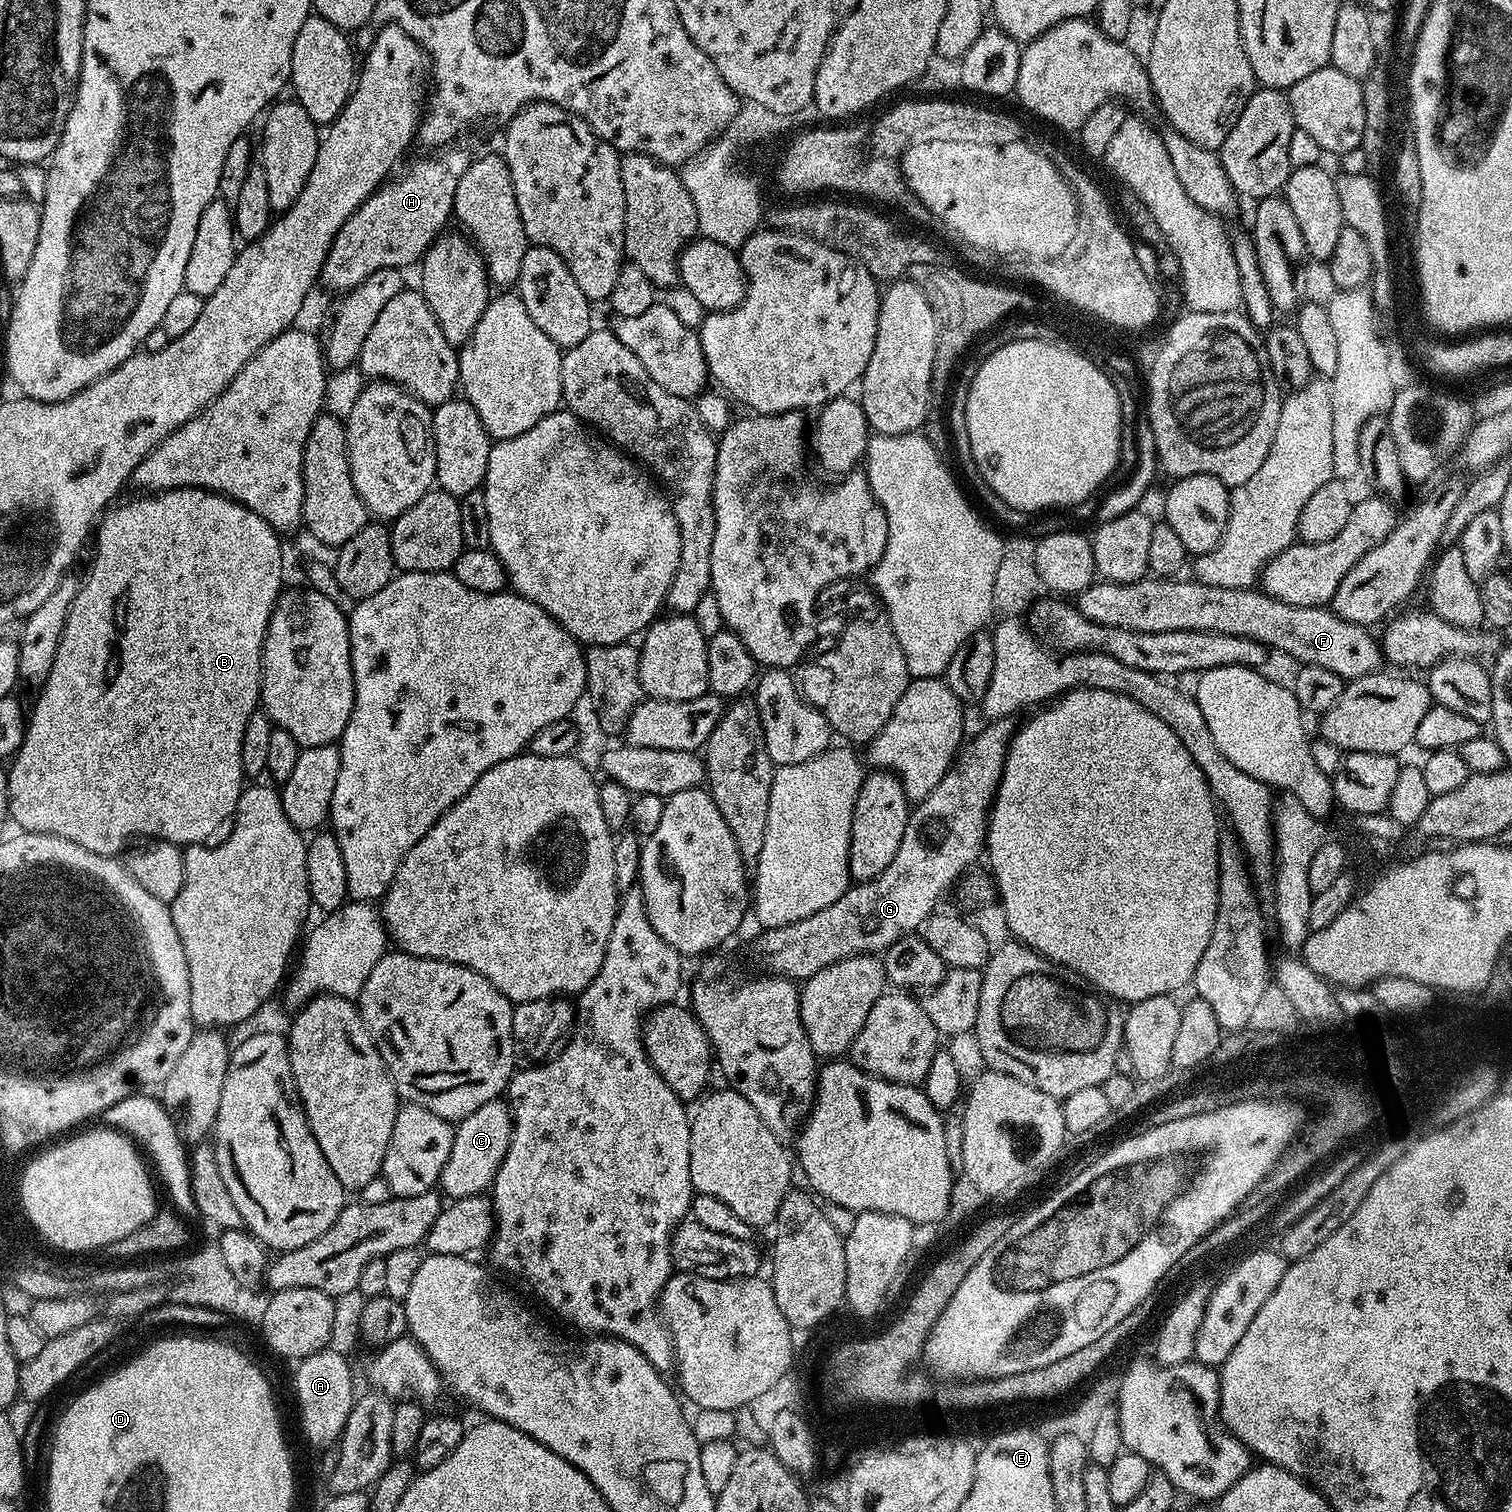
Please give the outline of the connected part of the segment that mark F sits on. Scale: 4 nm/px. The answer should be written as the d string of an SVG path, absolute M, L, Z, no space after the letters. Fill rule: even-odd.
M1145 578L1129 584L1094 582L1087 590L1075 597L1074 603L1081 614L1102 626L1134 630L1135 632L1169 632L1170 630L1190 630L1191 632L1217 632L1250 638L1263 644L1273 653L1285 652L1297 665L1322 666L1322 670L1334 670L1344 681L1357 680L1382 668L1382 644L1371 636L1362 624L1346 622L1338 618L1331 607L1303 608L1278 602L1278 598L1268 596L1263 590L1252 588L1223 588L1206 586L1195 578Z

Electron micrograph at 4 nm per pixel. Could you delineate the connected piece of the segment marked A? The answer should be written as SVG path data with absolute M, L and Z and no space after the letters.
M326 1347L295 1365L296 1404L300 1407L300 1424L304 1427L305 1438L316 1450L331 1449L344 1433L344 1427L350 1418L354 1395L352 1396L352 1368L348 1362L348 1356Z

